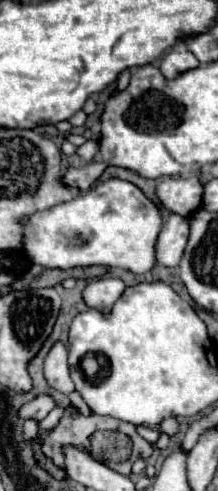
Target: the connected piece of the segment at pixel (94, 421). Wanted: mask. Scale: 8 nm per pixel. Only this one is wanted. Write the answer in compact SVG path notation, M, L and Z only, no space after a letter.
M75 406L65 408L59 424L49 434L45 434L41 450L47 458L53 460L55 466L65 470L65 460L63 460L65 454L61 454L61 450L65 450L65 446L69 446L71 442L79 442L77 438L89 438L95 430L119 430L127 434L133 442L139 442L135 444L135 452L139 458L149 458L153 452L153 446L137 434L135 424L129 424L111 416L99 416L95 412L85 416Z

